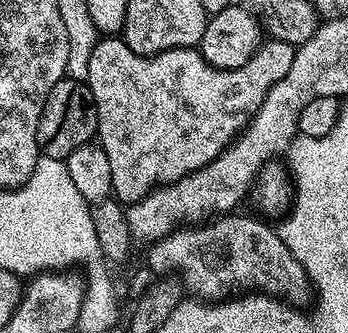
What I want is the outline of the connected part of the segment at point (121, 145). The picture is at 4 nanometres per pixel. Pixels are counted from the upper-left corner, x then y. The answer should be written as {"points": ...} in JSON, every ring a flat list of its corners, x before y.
{"points":[[102,36,98,40,97,46,91,51,87,84,90,91,93,92,94,105,97,108,95,137,110,159,112,196,122,203,142,201,158,185,169,185,172,181,183,179,187,174,199,171,207,163,214,161,228,145,233,144,238,133,246,128,249,121,261,110,261,104,267,95,267,91,271,91,271,87,275,87,275,83,279,83,279,79,283,79,283,75,287,75,287,71,291,71,291,59,295,59,296,54,297,51,294,46,286,42,269,39,262,43,255,53,251,55,251,59,248,59,247,63,244,63,238,69,217,69,204,58,200,48,197,47,191,49,164,49,162,53,154,53,152,57,144,57,141,53,131,51,131,47,127,47,127,43,120,36]]}

